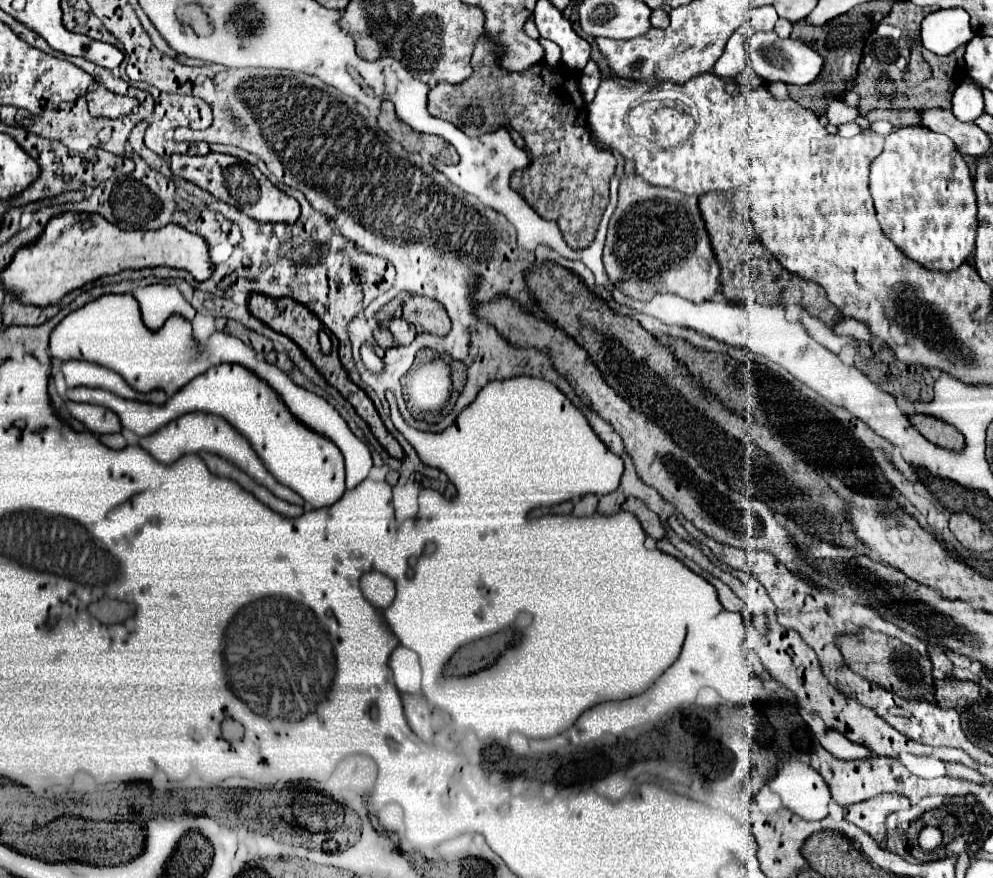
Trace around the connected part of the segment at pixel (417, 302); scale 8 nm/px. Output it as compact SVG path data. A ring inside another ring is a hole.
M410 296L402 308L406 322L414 324L418 330L436 336L446 336L450 332L450 318L440 302L424 296Z

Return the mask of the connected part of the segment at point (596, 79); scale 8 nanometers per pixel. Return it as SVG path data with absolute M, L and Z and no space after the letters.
M589 59L586 67L582 71L582 78L580 78L580 91L586 105L588 106L590 102L594 99L596 90L601 81L601 74L597 67L597 64Z

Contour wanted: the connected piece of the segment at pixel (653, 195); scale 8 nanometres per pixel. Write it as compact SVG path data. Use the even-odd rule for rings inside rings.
M626 174L620 182L618 206L608 226L606 248L604 248L604 268L616 288L620 288L624 294L638 300L648 300L656 292L672 292L696 304L710 300L718 292L720 268L708 244L704 220L700 218L700 210L698 210L698 198L680 194L672 188L650 186L638 174Z

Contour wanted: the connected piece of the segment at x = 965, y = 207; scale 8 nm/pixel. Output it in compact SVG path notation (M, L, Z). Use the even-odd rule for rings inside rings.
M924 126L896 128L886 136L882 154L870 166L870 194L874 198L876 218L884 234L912 260L920 262L930 270L954 270L974 250L976 240L976 196L970 170L956 150L954 142L944 134L936 134Z

